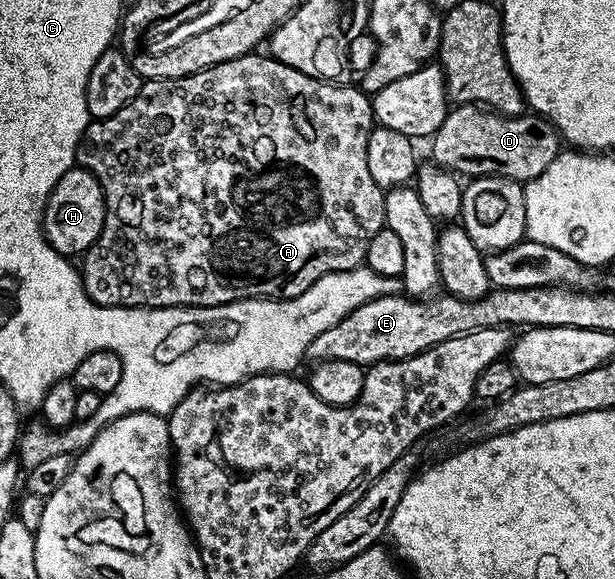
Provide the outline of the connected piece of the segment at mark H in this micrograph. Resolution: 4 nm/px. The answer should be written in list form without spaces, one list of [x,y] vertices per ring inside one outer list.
[[[74,166],[58,178],[54,190],[50,190],[48,201],[44,207],[44,237],[58,250],[58,254],[70,257],[84,255],[90,246],[102,234],[102,226],[106,218],[104,191],[88,168]]]

